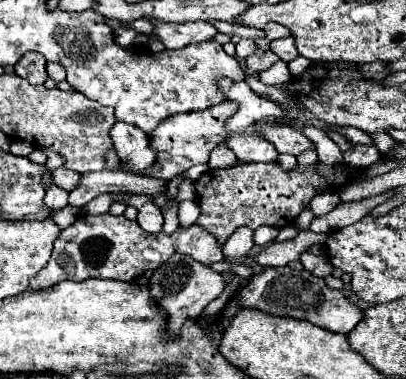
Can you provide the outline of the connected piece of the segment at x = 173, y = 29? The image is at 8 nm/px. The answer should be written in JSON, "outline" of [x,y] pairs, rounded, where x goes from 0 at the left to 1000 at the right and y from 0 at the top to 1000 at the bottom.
{"outline":[[[362,42],[362,53],[377,63],[372,95],[397,106],[411,132],[441,132],[441,127],[456,127],[470,111],[520,106],[534,84],[515,58],[431,63],[431,58],[397,58],[397,53],[367,47],[367,42]]]}

